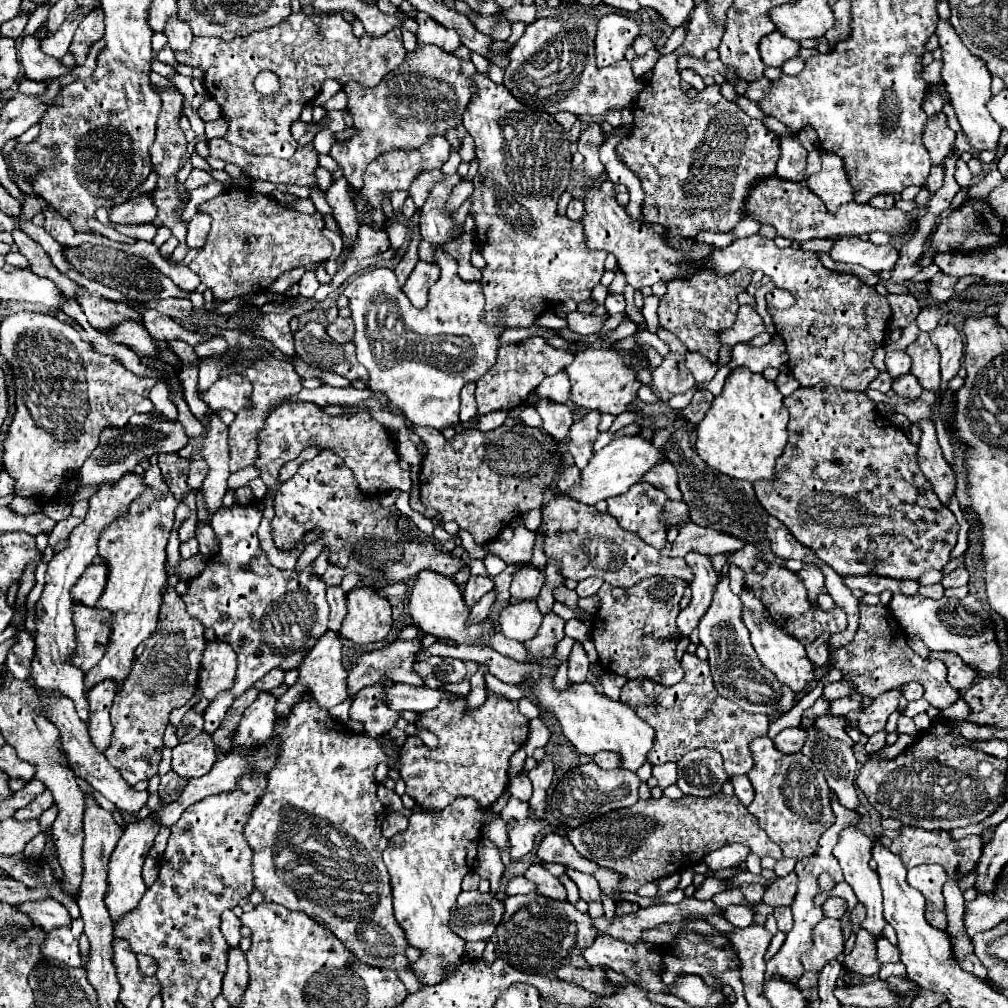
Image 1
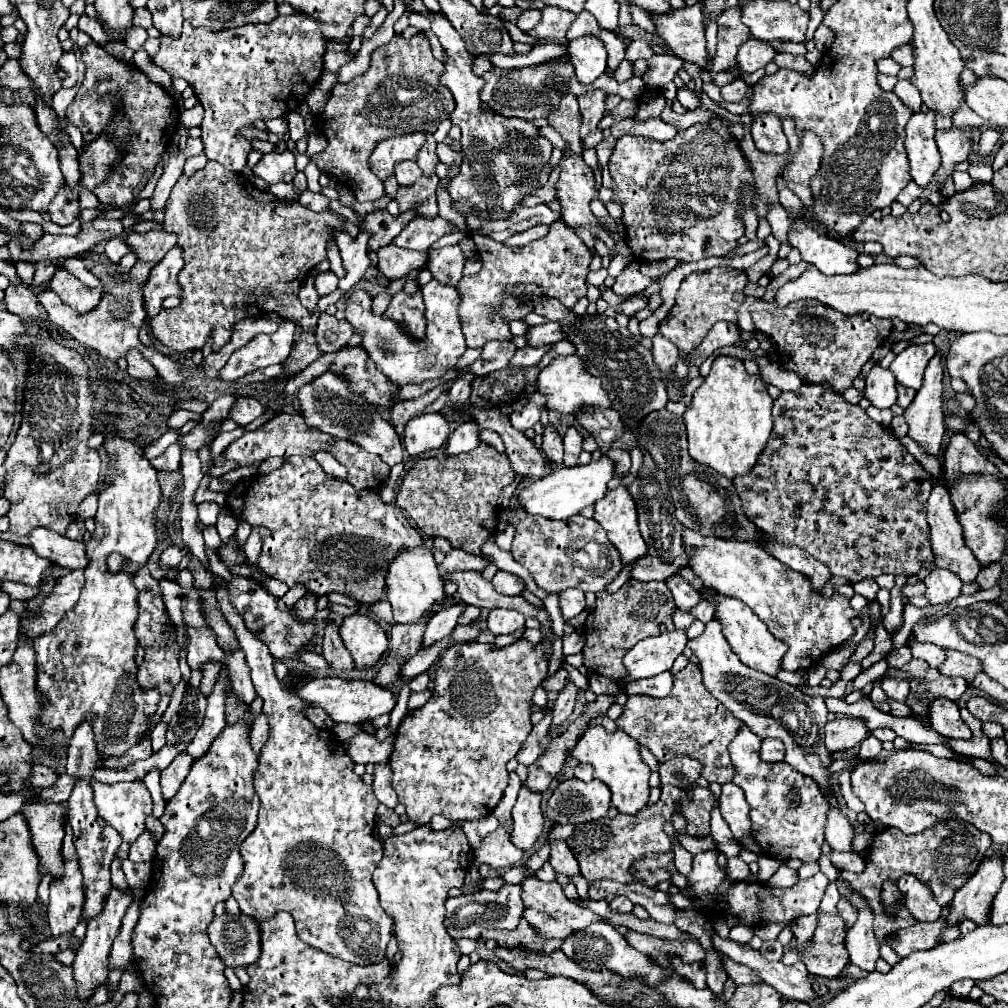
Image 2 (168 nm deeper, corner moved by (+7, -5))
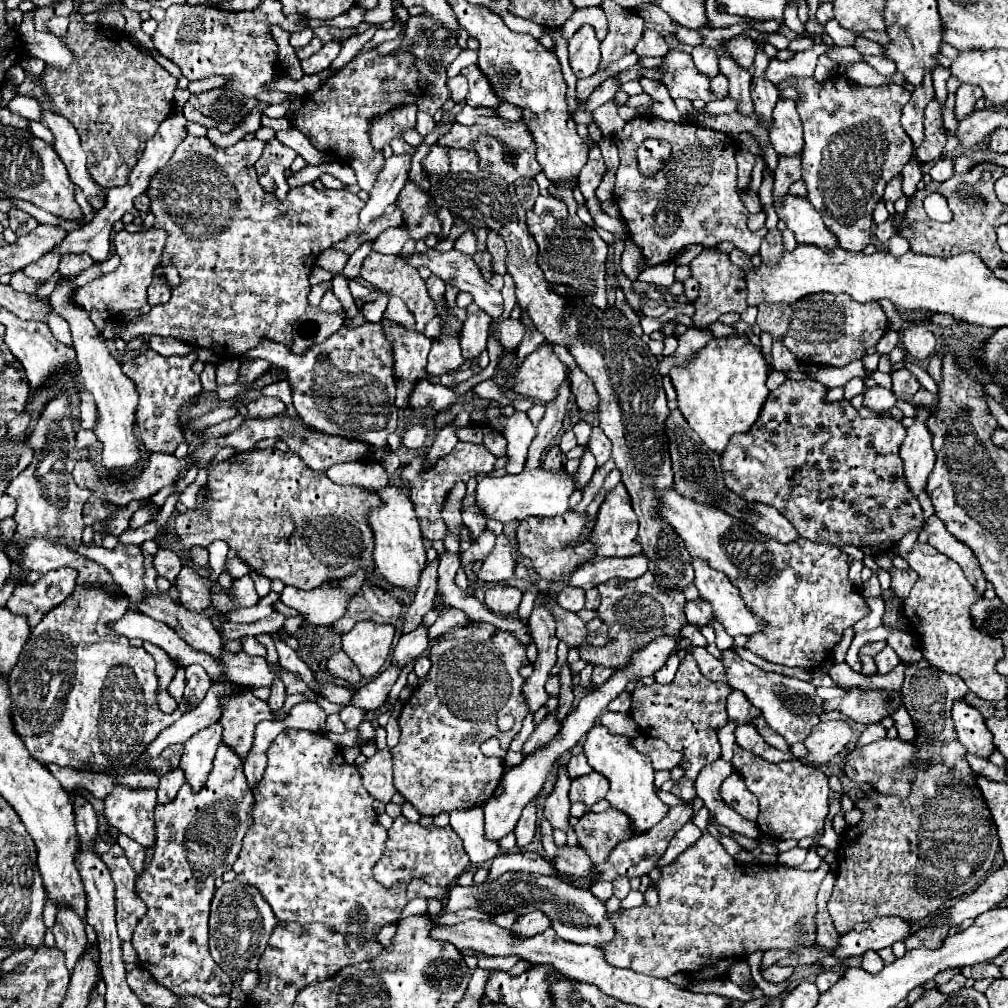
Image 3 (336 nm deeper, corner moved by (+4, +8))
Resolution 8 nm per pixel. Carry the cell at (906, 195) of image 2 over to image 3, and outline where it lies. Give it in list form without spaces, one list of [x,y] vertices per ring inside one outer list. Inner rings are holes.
[[[894,177],[888,181],[888,187],[884,191],[882,201],[896,201],[902,197],[902,187],[900,187],[900,177]]]

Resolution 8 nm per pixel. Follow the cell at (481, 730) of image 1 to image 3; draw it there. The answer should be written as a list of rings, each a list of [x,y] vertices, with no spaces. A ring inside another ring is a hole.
[[[470,623],[466,627],[450,629],[430,643],[430,661],[430,673],[424,677],[422,685],[414,689],[402,709],[398,719],[402,731],[400,743],[390,751],[394,763],[394,787],[422,817],[434,817],[442,811],[450,813],[454,809],[470,809],[490,799],[500,785],[504,761],[482,755],[480,745],[490,737],[498,737],[502,749],[508,749],[514,735],[522,729],[524,717],[528,715],[522,695],[524,679],[518,673],[520,667],[528,665],[526,649],[520,647],[516,637],[508,631],[500,631],[488,623]],[[500,715],[514,717],[514,727],[506,733],[500,733],[496,727],[496,719]]]

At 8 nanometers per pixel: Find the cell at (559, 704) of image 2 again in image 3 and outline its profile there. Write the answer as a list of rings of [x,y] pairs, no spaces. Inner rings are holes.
[[[556,711],[550,713],[546,719],[542,719],[542,723],[534,729],[534,733],[528,737],[528,741],[522,747],[522,755],[532,755],[534,751],[538,751],[540,747],[548,745],[548,741],[558,733],[558,721],[556,721]]]

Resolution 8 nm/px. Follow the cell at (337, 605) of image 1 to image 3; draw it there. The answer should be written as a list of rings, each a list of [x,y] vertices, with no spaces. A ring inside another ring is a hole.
[[[338,651],[334,653],[330,659],[328,659],[328,671],[338,677],[338,679],[344,679],[348,685],[358,685],[362,681],[362,675],[358,671],[358,667],[352,663],[352,659],[344,653],[344,651]]]

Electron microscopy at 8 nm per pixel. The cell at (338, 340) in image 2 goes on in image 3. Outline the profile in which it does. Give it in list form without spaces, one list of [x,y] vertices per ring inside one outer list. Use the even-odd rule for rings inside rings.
[[[326,291],[324,297],[322,297],[322,303],[320,303],[320,309],[326,311],[326,313],[340,313],[342,305],[340,305],[340,301],[336,299],[336,295],[332,291]]]

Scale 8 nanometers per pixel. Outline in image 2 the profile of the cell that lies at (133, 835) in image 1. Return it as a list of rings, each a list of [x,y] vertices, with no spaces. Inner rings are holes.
[[[111,886],[109,902],[105,902],[105,908],[103,908],[101,916],[93,916],[93,920],[87,922],[87,936],[85,936],[81,948],[77,950],[77,956],[75,956],[75,962],[73,962],[73,976],[77,980],[77,994],[83,1002],[89,1000],[91,992],[99,984],[107,982],[107,956],[109,956],[111,944],[113,944],[113,938],[117,936],[117,932],[121,928],[121,920],[123,920],[125,912],[129,910],[133,900],[135,900],[135,896],[133,896],[131,890],[121,890],[117,886]]]

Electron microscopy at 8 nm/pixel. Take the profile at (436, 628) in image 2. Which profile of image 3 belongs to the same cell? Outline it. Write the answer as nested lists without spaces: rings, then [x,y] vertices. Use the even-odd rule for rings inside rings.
[[[420,625],[420,627],[414,629],[412,633],[402,635],[402,637],[398,639],[394,651],[392,651],[392,665],[406,667],[410,661],[414,661],[416,657],[420,657],[420,655],[428,649],[428,645],[430,645],[426,633],[428,633],[428,629]]]

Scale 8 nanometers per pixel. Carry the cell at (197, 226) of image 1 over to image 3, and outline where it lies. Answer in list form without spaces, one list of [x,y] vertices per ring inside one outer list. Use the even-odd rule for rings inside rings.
[[[154,277],[152,285],[148,287],[148,303],[150,307],[156,307],[156,305],[162,305],[170,299],[170,289],[168,285],[164,283],[164,277]]]

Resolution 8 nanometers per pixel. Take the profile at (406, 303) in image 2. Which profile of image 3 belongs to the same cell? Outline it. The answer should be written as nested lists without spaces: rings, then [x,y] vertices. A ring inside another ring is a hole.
[[[382,319],[382,325],[384,329],[388,331],[388,337],[392,339],[394,343],[394,371],[396,371],[396,387],[398,387],[398,395],[396,395],[396,409],[398,411],[404,411],[408,409],[408,393],[412,393],[412,387],[420,381],[420,379],[426,379],[428,373],[426,373],[426,357],[428,357],[428,351],[432,347],[432,339],[428,339],[424,333],[418,333],[418,331],[410,331],[410,329],[404,329],[402,325],[398,323],[392,323],[388,319]]]

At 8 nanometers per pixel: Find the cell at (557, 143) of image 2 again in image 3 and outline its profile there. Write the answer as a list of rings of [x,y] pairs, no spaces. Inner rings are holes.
[[[464,105],[462,111],[456,115],[456,121],[460,125],[474,125],[474,121],[480,117],[498,117],[498,115],[494,109],[472,109],[472,107]]]

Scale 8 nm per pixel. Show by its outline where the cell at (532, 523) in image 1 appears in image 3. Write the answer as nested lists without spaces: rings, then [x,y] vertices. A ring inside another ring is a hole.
[[[506,535],[496,537],[492,553],[482,561],[482,567],[476,571],[476,577],[486,583],[504,583],[514,577],[514,551]]]

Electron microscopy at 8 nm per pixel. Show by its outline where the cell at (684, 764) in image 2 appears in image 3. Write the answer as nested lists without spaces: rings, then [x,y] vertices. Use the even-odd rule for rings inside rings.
[[[638,735],[638,737],[634,737],[630,743],[632,743],[632,747],[636,747],[638,753],[650,757],[652,767],[654,767],[656,771],[662,771],[662,769],[670,771],[670,769],[674,769],[674,767],[680,763],[680,759],[682,759],[682,755],[680,755],[678,751],[672,751],[662,739]]]

